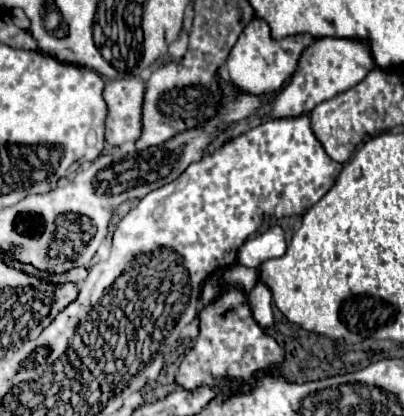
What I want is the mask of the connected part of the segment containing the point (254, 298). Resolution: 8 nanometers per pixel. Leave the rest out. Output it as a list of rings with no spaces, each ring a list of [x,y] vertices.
[[[258,280],[256,286],[248,292],[248,302],[250,302],[250,308],[252,308],[254,320],[262,328],[272,326],[272,322],[274,322],[274,316],[272,316],[272,296],[270,296],[270,288],[262,280]]]

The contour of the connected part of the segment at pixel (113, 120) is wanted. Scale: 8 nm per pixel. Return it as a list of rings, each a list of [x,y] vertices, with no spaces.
[[[140,78],[106,82],[104,88],[104,102],[108,106],[106,142],[110,146],[134,142],[140,136],[142,98],[144,98],[144,82]]]

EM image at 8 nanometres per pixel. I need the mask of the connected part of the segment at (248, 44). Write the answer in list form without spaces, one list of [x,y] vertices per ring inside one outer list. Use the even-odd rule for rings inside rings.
[[[254,18],[244,32],[240,34],[238,42],[234,44],[228,60],[226,60],[226,68],[230,74],[232,84],[238,90],[250,92],[250,94],[266,94],[266,92],[278,92],[280,86],[294,74],[296,70],[296,62],[298,62],[298,54],[294,48],[306,48],[308,44],[312,44],[314,38],[306,36],[306,34],[298,34],[298,36],[288,36],[282,40],[274,40],[270,36],[270,28],[264,20]],[[238,48],[238,50],[236,50]]]

